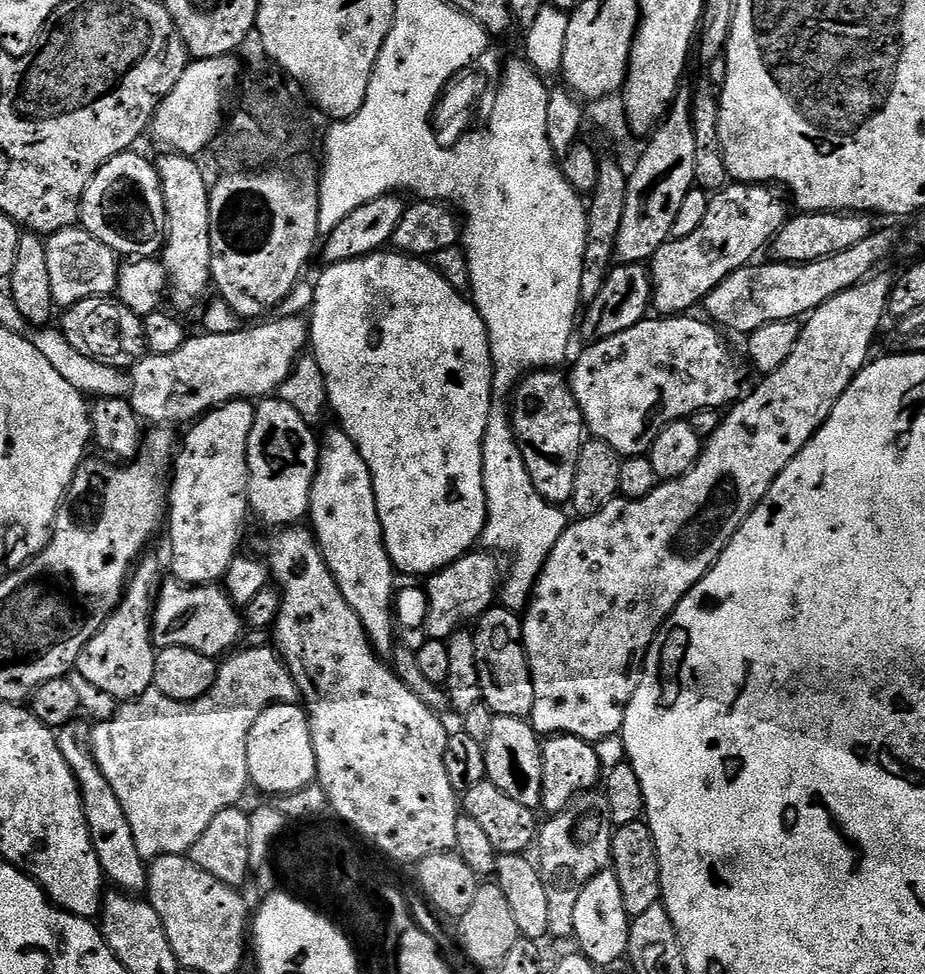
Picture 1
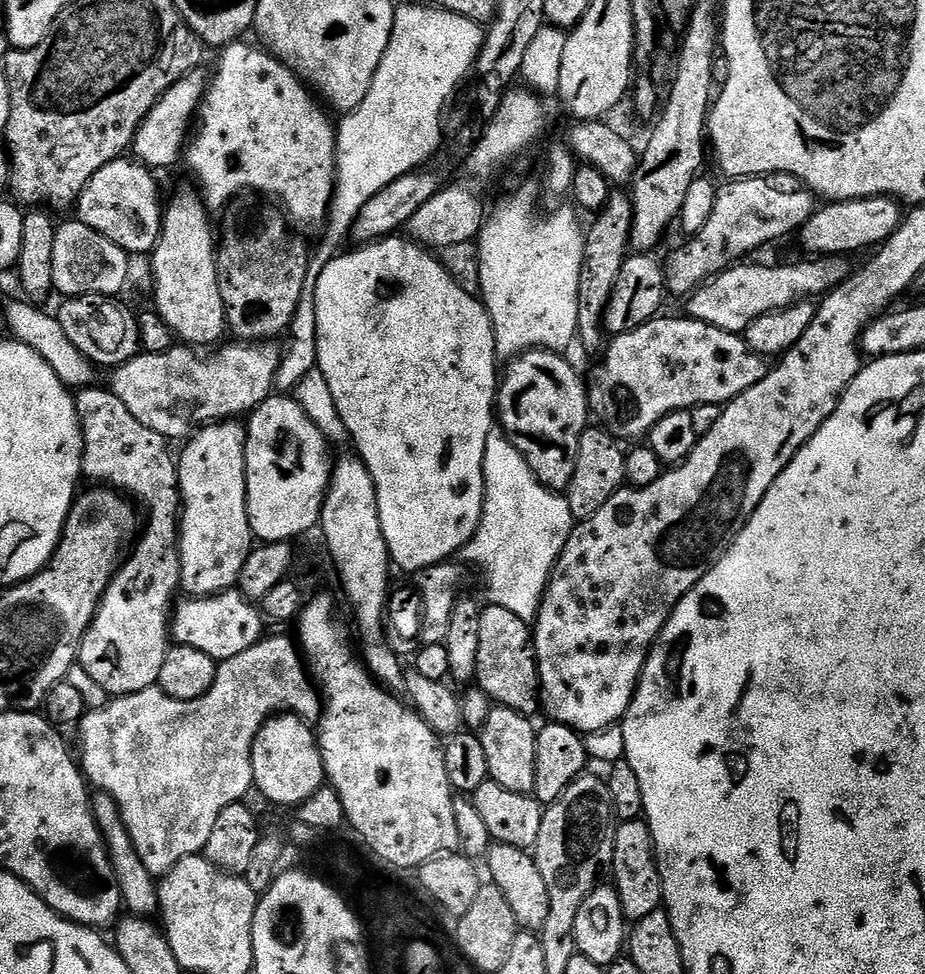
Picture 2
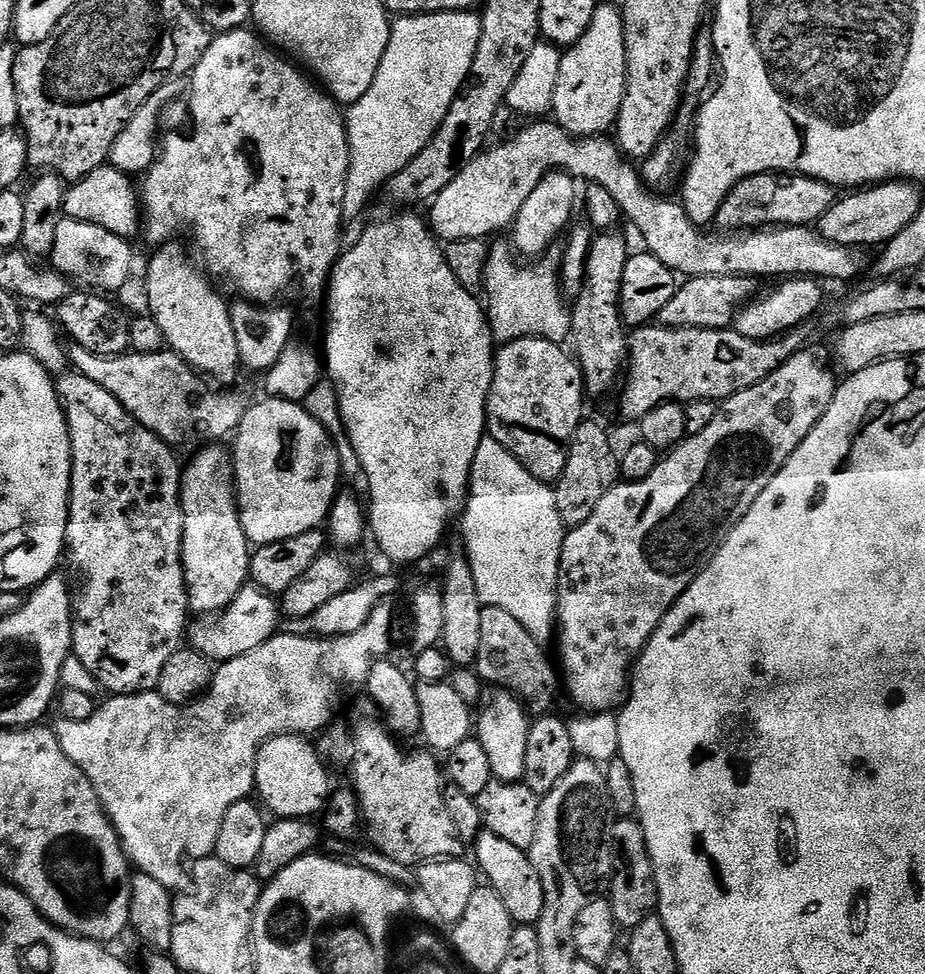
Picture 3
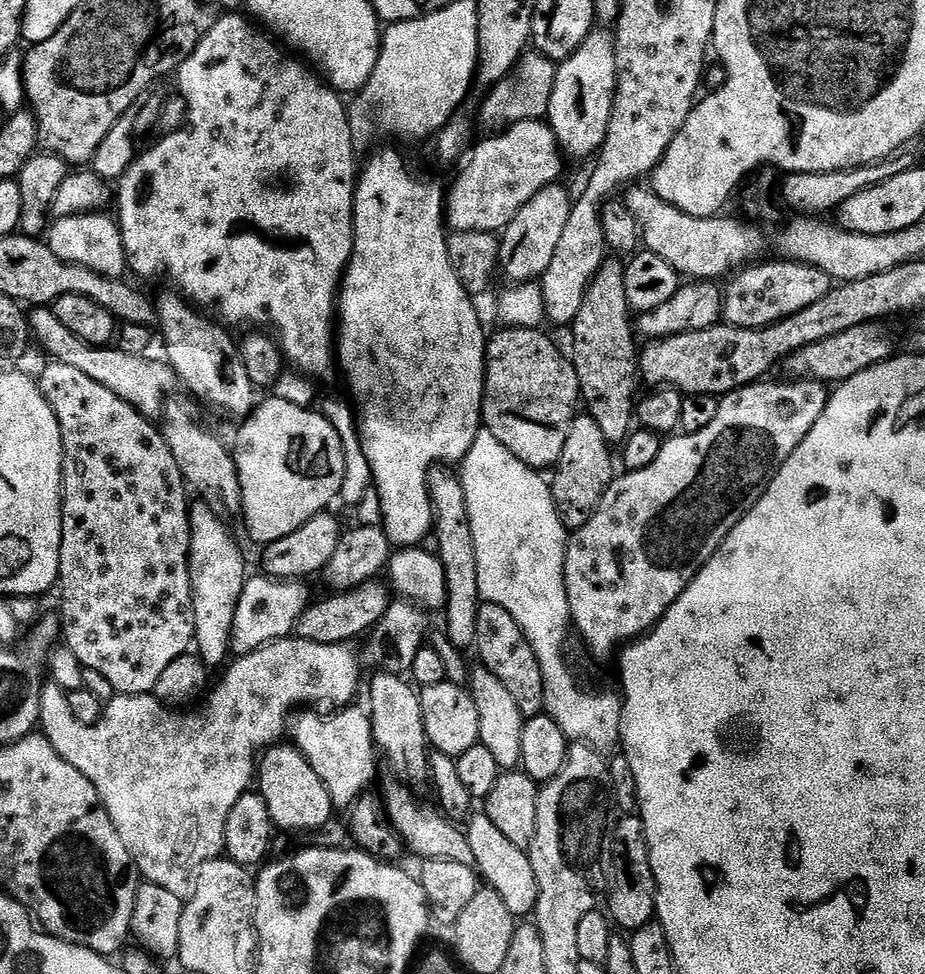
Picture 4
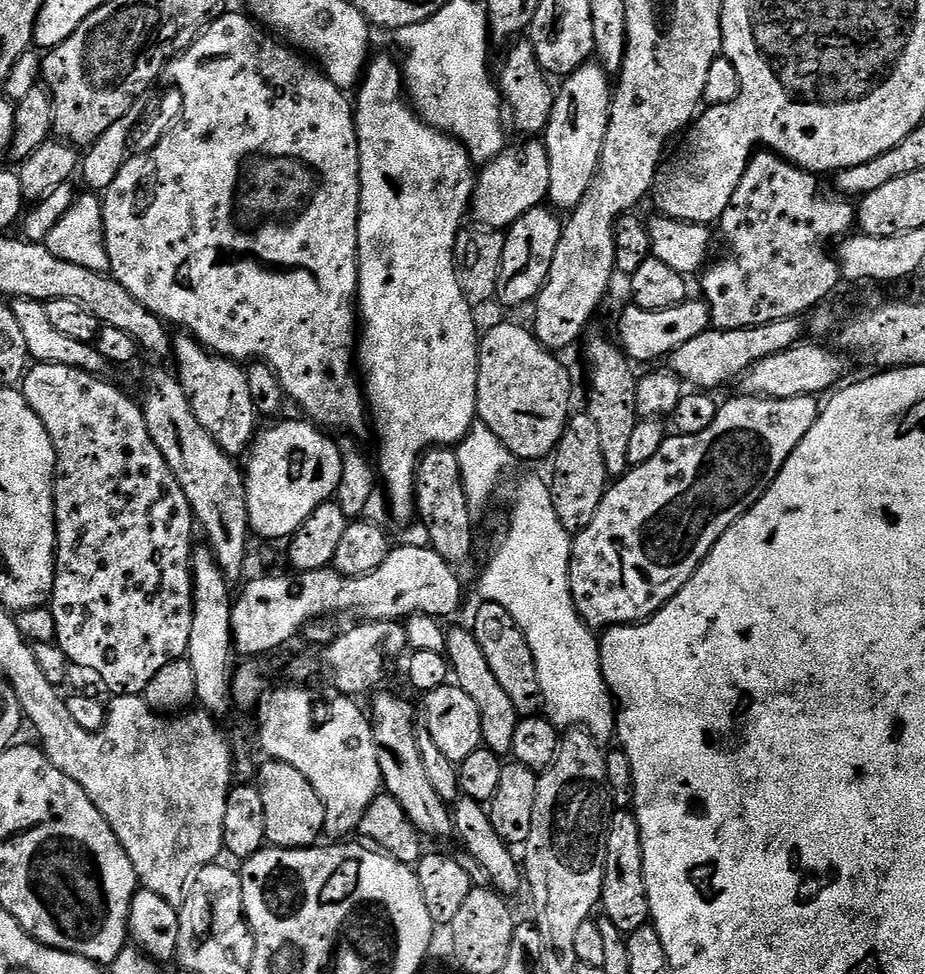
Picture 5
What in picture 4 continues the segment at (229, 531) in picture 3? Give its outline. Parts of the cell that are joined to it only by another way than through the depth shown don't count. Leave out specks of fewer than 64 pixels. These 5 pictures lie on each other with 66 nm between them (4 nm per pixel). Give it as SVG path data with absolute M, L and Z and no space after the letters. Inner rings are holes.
M207 502L199 503L193 503L190 508L192 541L188 551L188 565L192 567L192 609L196 623L194 648L207 667L214 670L216 667L219 669L230 656L234 614L244 589L246 571L244 556L235 538L228 533L227 526L220 521L221 513Z

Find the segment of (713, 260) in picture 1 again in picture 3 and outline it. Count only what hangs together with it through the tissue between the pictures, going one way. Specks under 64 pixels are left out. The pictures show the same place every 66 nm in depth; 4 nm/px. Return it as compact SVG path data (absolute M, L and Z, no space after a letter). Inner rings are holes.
M763 172L757 176L748 176L744 180L737 180L732 191L720 203L720 210L716 213L715 223L721 224L724 230L759 230L773 226L787 226L789 228L807 228L819 225L820 219L834 206L838 199L838 192L833 185L824 184L809 176L798 176L794 172Z

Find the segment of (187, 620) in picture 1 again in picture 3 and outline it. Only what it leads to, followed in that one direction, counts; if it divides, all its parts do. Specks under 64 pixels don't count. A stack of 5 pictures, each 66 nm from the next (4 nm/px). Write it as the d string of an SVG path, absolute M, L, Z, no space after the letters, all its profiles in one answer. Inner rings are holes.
M245 586L234 598L234 602L230 602L230 606L213 619L216 620L213 624L193 623L191 625L191 647L212 662L233 660L242 654L250 654L254 646L262 646L262 642L277 635L281 627L282 612L277 601L275 604L272 600L275 599L263 588Z

